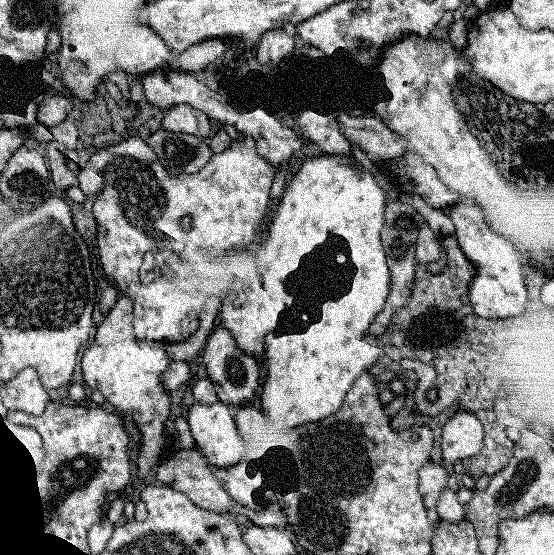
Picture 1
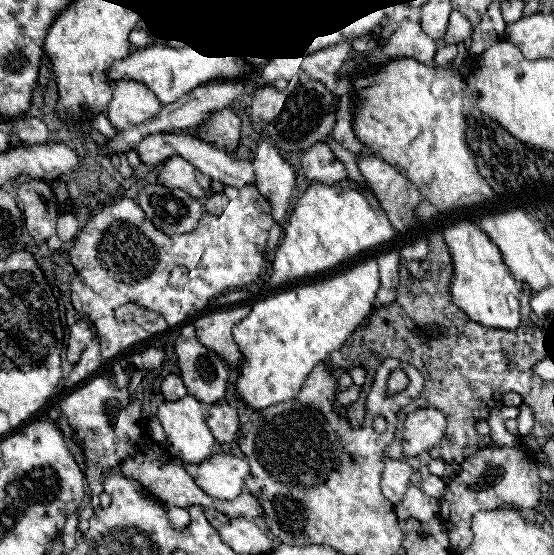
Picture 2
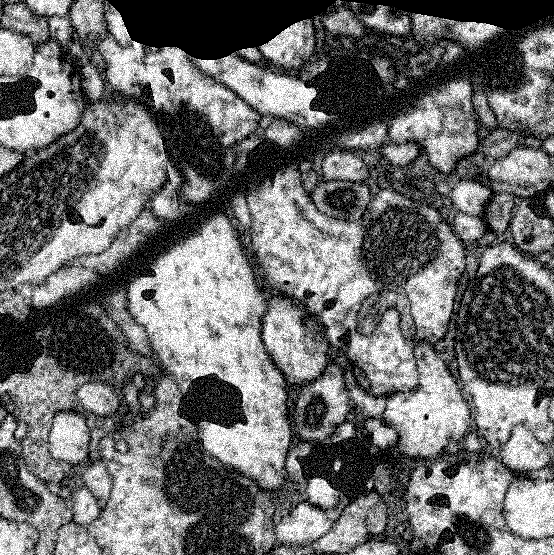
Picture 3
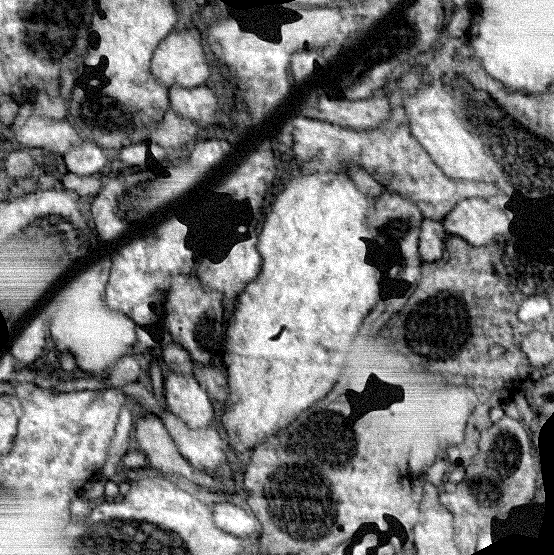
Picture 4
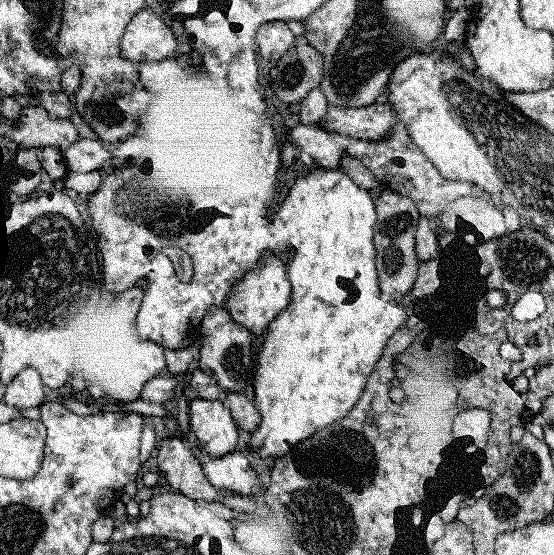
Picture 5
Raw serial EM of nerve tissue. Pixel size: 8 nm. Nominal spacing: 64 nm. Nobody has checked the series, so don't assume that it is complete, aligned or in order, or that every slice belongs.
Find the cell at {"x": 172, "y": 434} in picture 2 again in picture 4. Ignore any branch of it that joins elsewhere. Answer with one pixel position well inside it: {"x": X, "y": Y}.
{"x": 183, "y": 395}

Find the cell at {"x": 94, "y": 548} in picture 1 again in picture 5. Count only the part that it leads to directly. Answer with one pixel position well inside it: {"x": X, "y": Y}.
{"x": 103, "y": 528}

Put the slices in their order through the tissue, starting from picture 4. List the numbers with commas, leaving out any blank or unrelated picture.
4, 5, 3, 1, 2

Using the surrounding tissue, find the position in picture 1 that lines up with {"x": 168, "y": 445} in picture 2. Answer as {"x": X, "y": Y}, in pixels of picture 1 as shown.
{"x": 202, "y": 456}

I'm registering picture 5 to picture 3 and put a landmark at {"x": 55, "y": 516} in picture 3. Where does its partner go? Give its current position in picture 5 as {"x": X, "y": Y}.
{"x": 478, "y": 517}

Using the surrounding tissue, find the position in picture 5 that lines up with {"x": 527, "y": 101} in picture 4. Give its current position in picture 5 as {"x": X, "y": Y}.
{"x": 521, "y": 98}

